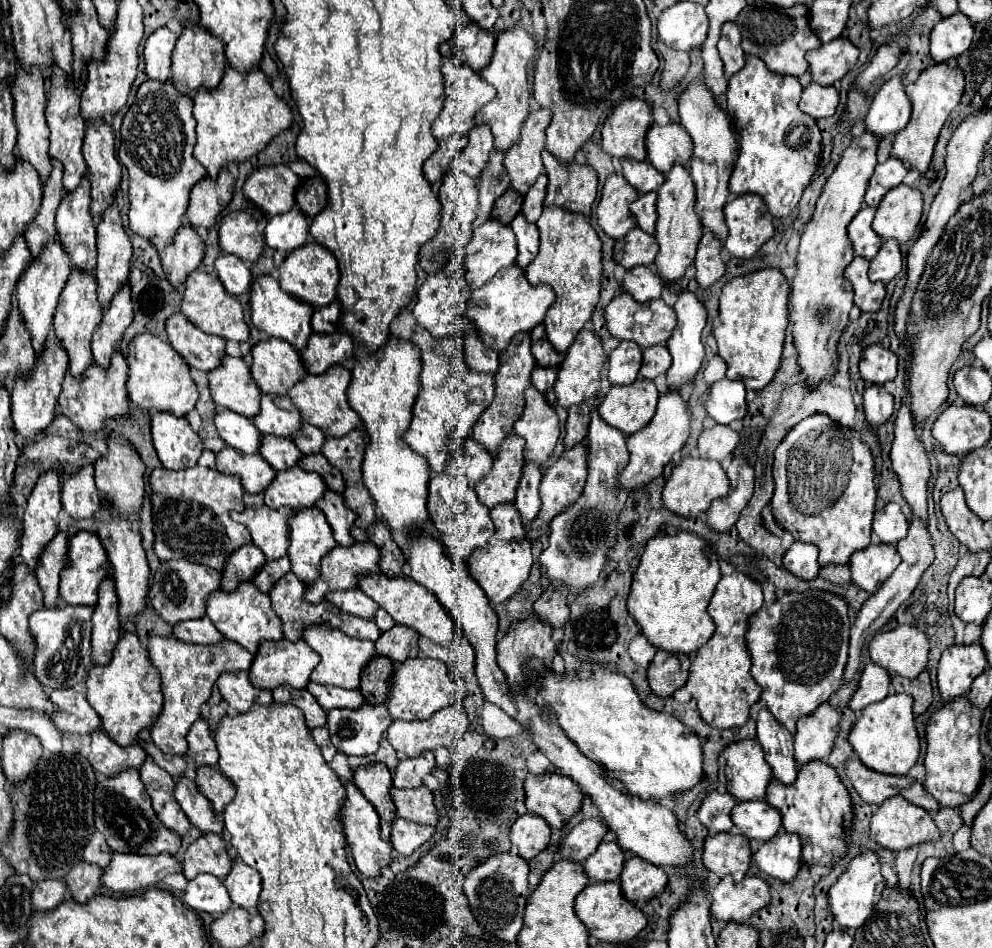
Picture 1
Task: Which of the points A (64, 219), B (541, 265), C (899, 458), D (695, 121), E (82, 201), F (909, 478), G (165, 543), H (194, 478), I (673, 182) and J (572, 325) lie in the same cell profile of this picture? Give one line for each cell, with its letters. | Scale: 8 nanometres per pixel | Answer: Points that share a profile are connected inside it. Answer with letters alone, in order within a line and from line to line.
A E
B J
C F
D
G H
I

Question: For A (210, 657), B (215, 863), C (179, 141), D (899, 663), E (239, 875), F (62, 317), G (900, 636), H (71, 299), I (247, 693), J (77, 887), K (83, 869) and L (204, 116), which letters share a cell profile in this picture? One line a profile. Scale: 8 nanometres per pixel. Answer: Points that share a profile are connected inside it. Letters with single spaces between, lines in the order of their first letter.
A
B
C
D G
E
F H
I
J K
L

